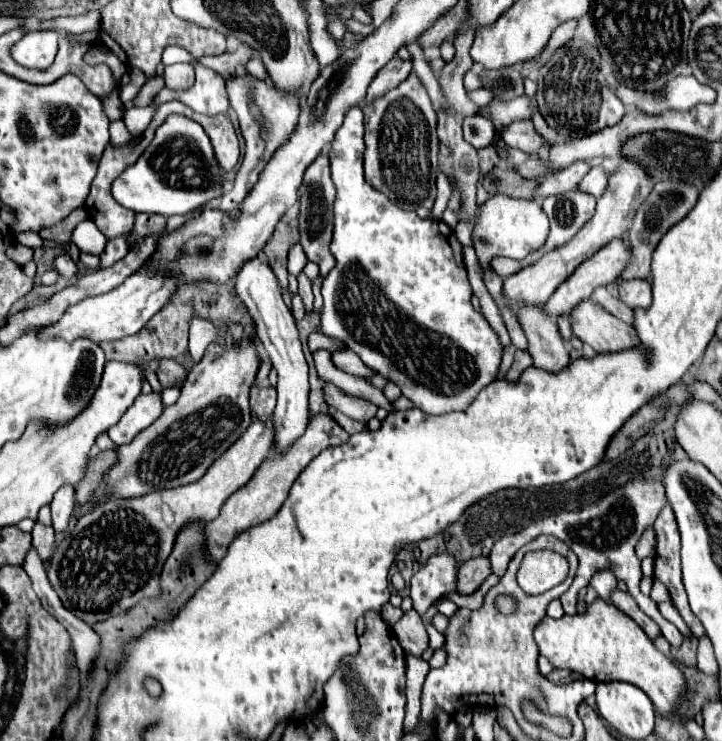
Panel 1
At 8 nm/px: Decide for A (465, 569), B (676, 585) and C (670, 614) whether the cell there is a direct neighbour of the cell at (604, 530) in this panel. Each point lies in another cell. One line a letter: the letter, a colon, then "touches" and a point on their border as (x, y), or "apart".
A: touches (489, 564)
B: touches (659, 512)
C: touches (669, 621)

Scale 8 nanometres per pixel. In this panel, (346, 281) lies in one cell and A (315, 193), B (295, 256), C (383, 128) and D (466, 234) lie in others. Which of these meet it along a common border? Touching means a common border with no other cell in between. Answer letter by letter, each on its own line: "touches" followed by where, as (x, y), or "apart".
A: touches (332, 214)
B: apart
C: touches (363, 170)
D: touches (457, 238)

